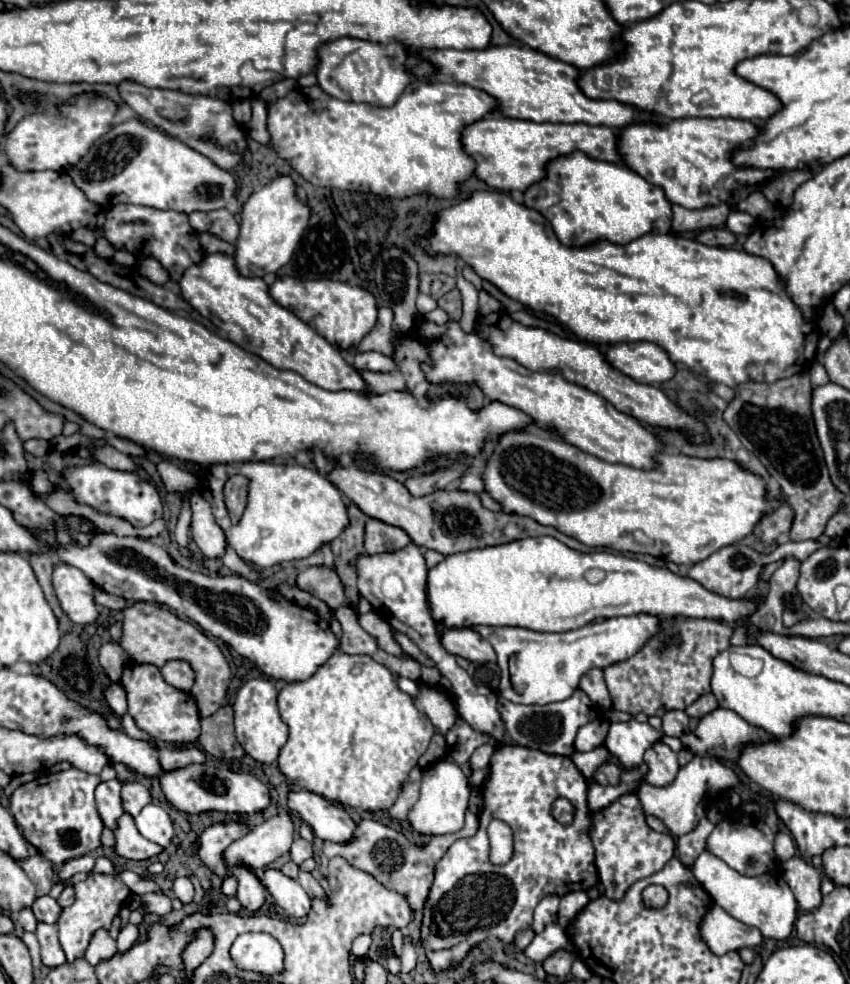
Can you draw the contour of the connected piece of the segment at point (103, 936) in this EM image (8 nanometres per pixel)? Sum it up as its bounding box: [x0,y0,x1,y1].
[86,930,120,966]

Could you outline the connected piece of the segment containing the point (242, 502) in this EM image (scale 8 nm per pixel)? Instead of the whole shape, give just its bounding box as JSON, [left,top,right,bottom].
[224,476,248,524]

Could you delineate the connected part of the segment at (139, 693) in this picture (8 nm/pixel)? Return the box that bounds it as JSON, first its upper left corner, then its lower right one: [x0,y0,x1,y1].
[120,664,200,742]

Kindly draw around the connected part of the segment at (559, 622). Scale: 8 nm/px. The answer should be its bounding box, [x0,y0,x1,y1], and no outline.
[428,536,758,632]

